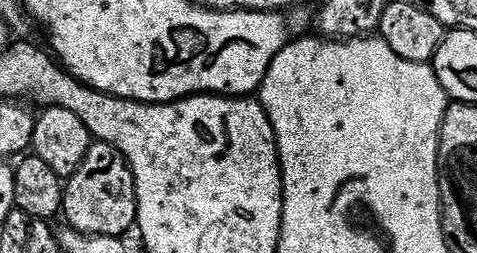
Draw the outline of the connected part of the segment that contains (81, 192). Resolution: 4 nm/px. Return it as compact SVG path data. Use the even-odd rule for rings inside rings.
M93 142L88 147L83 160L75 165L70 179L66 184L66 199L62 208L70 219L71 227L93 236L123 237L124 231L130 229L136 222L136 180L132 177L132 166L125 160L124 155L116 149L115 144L107 142Z

